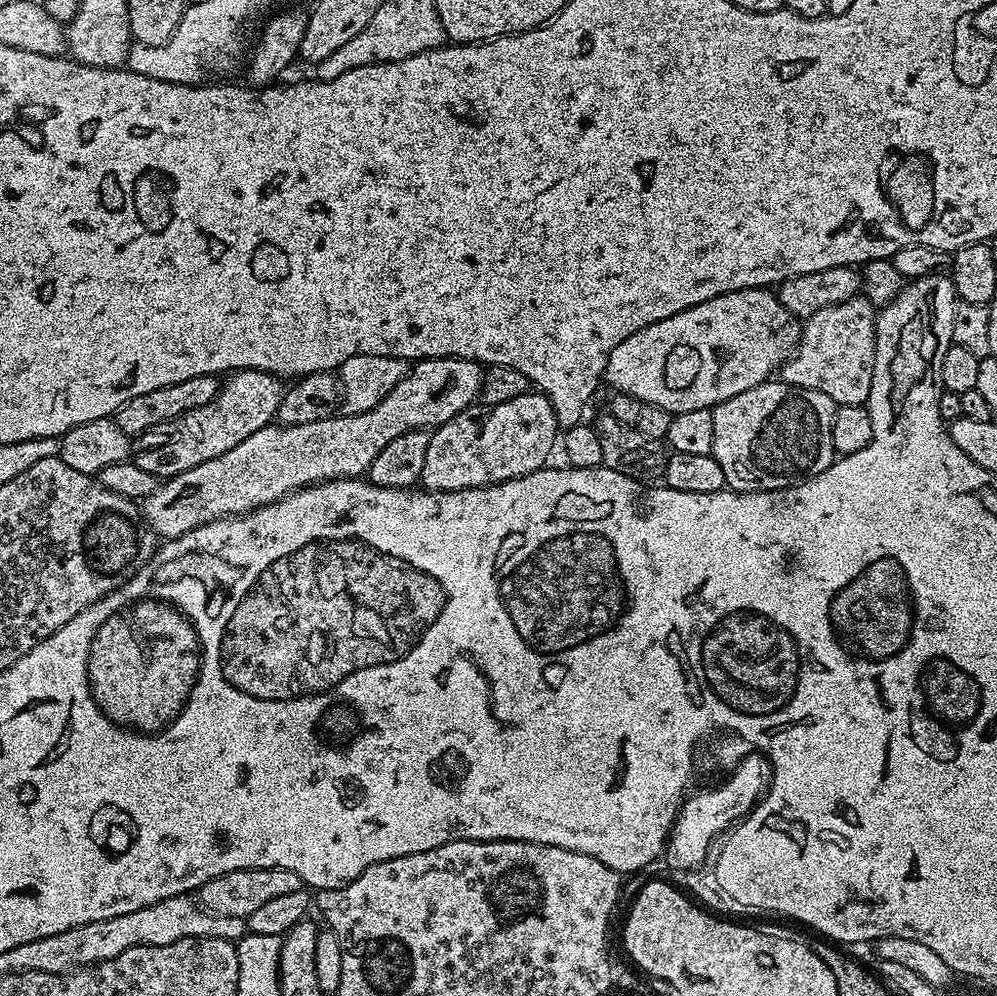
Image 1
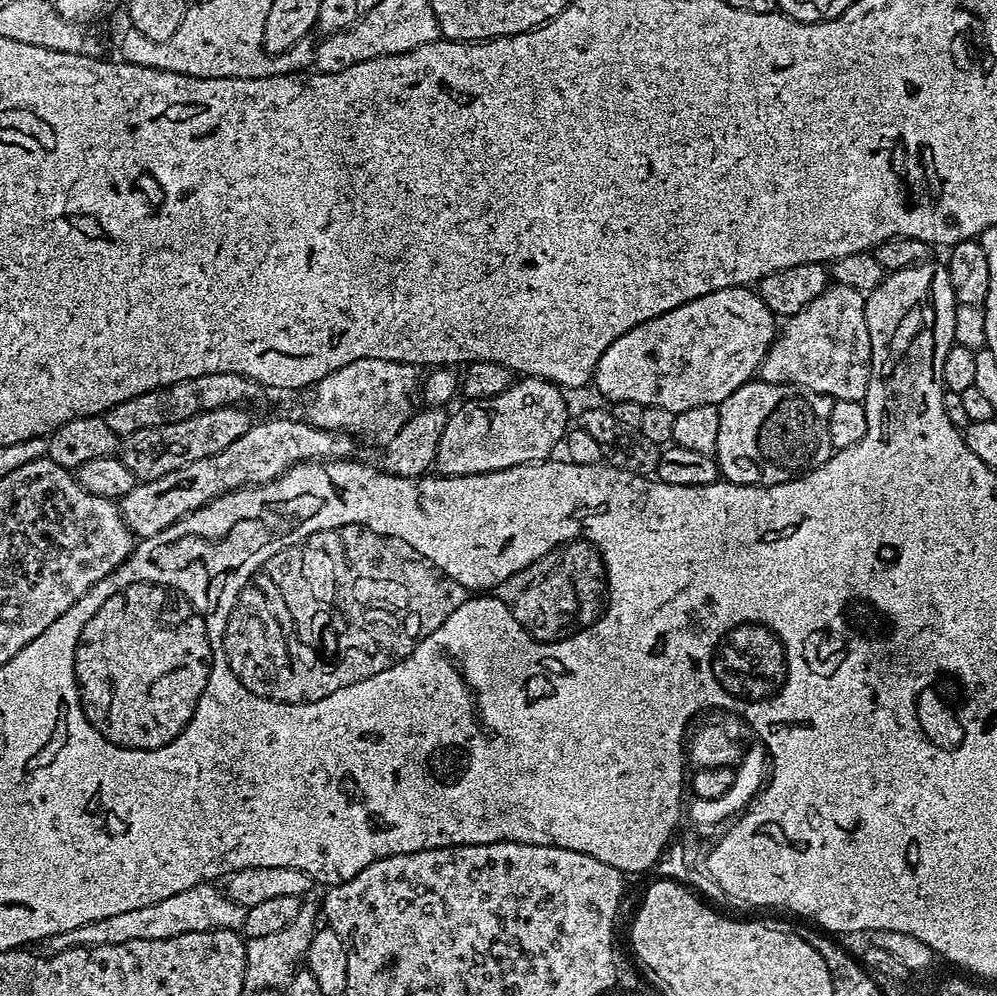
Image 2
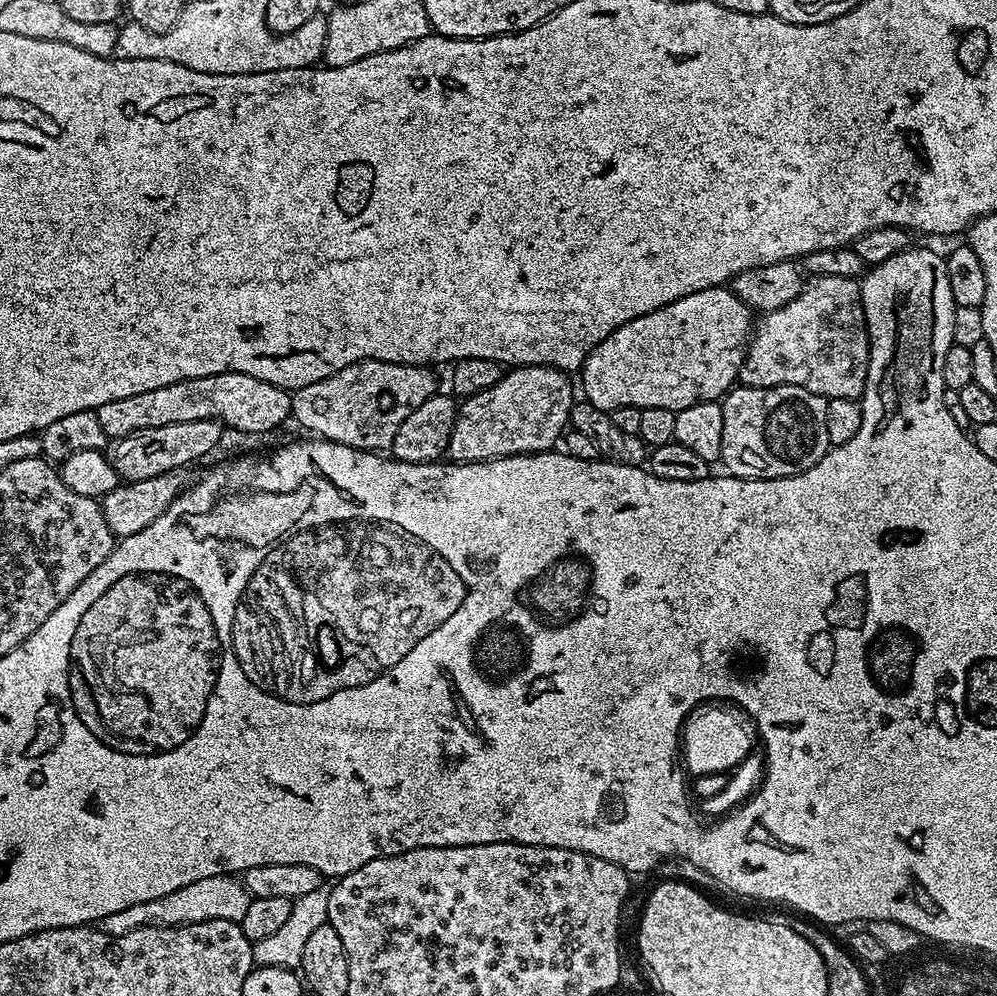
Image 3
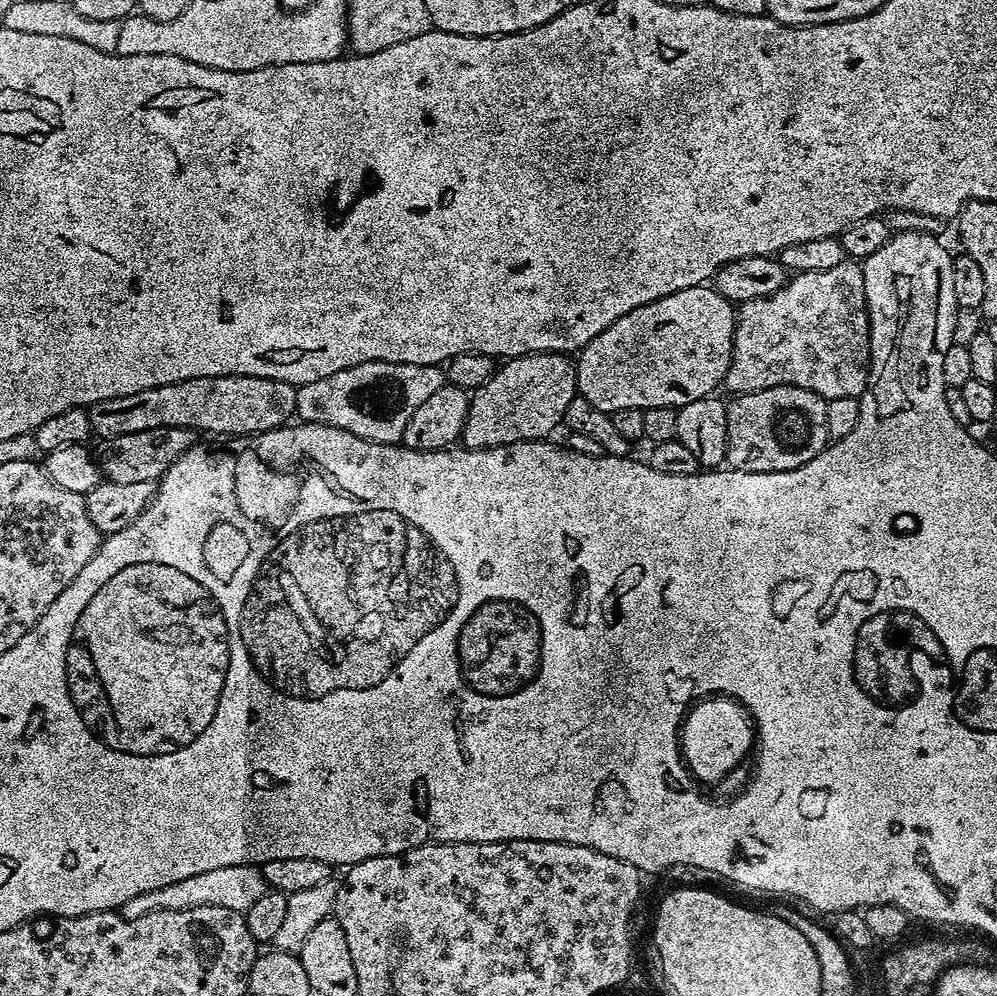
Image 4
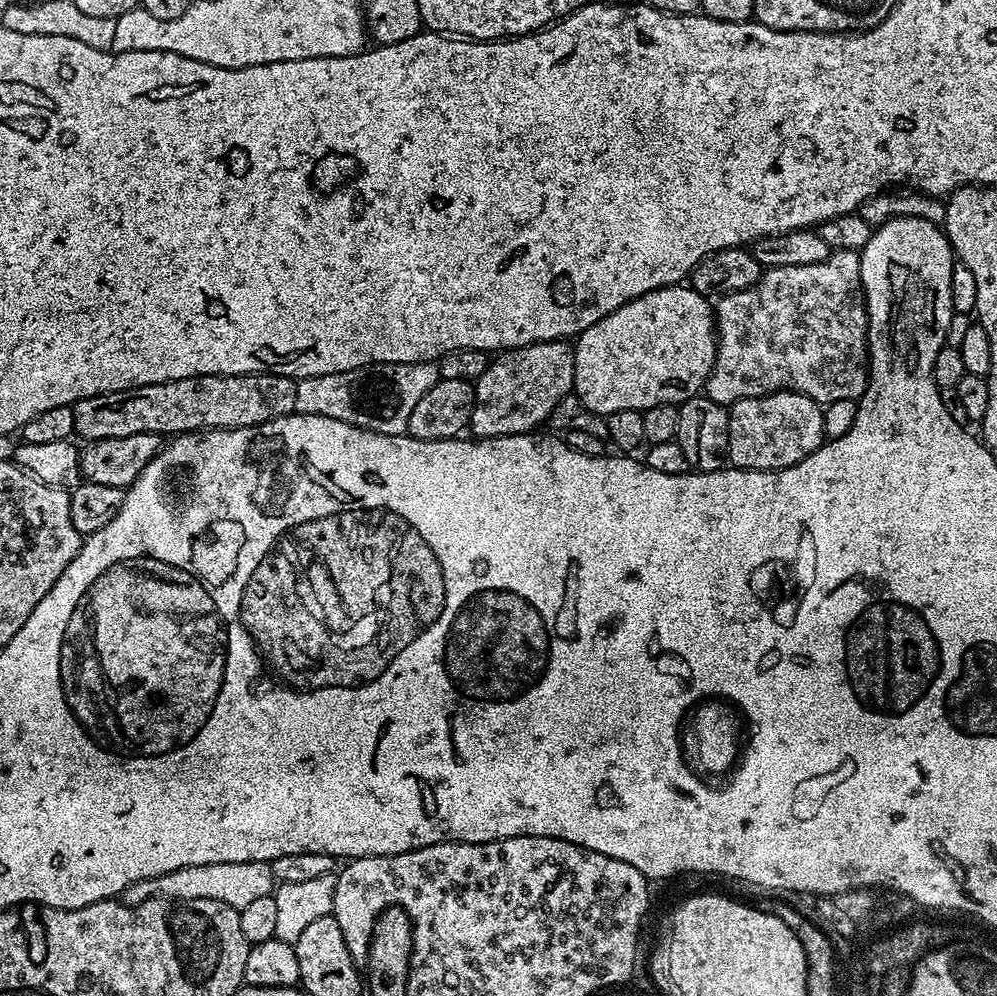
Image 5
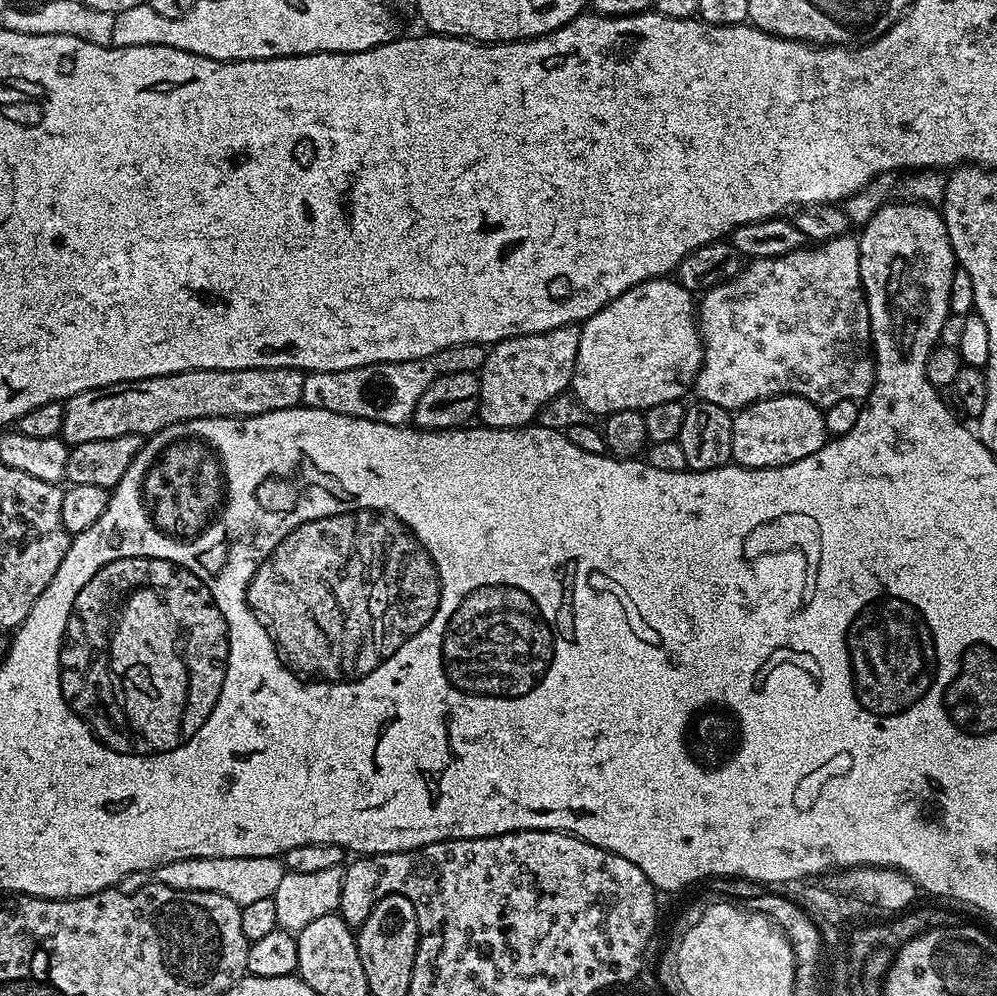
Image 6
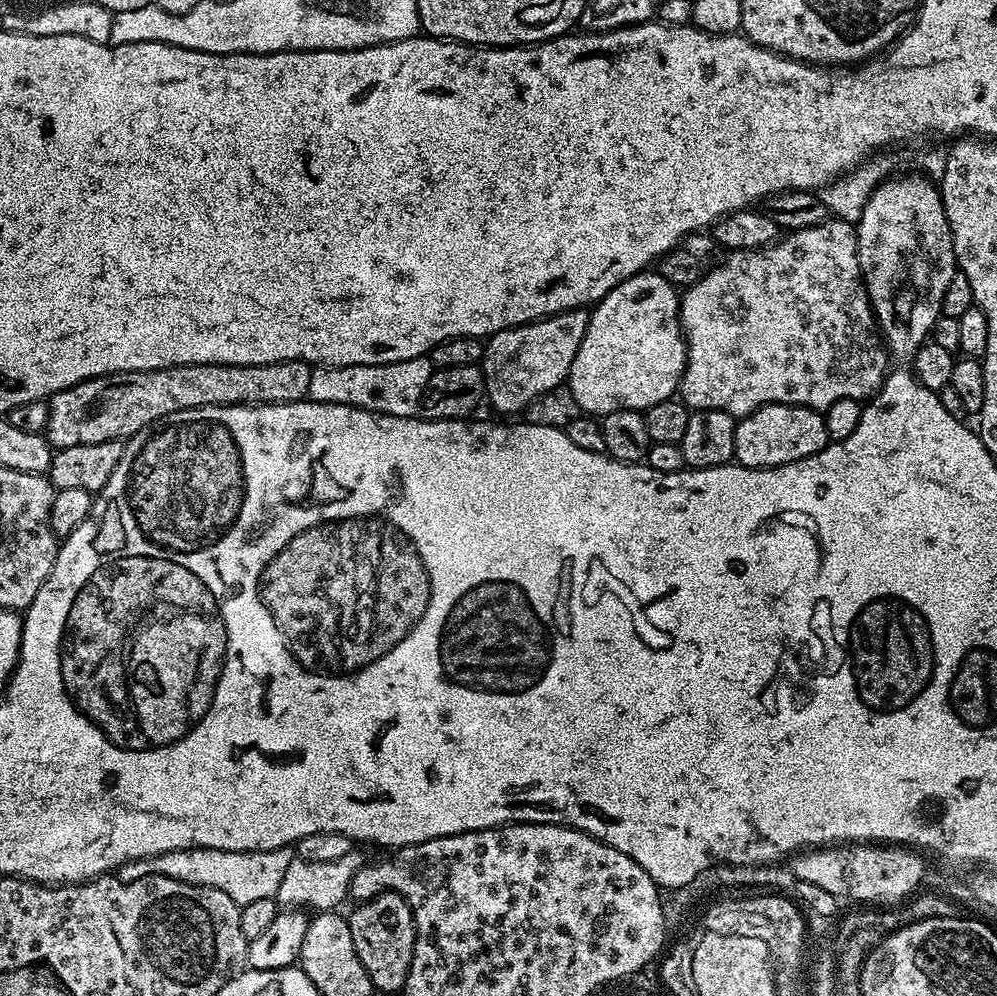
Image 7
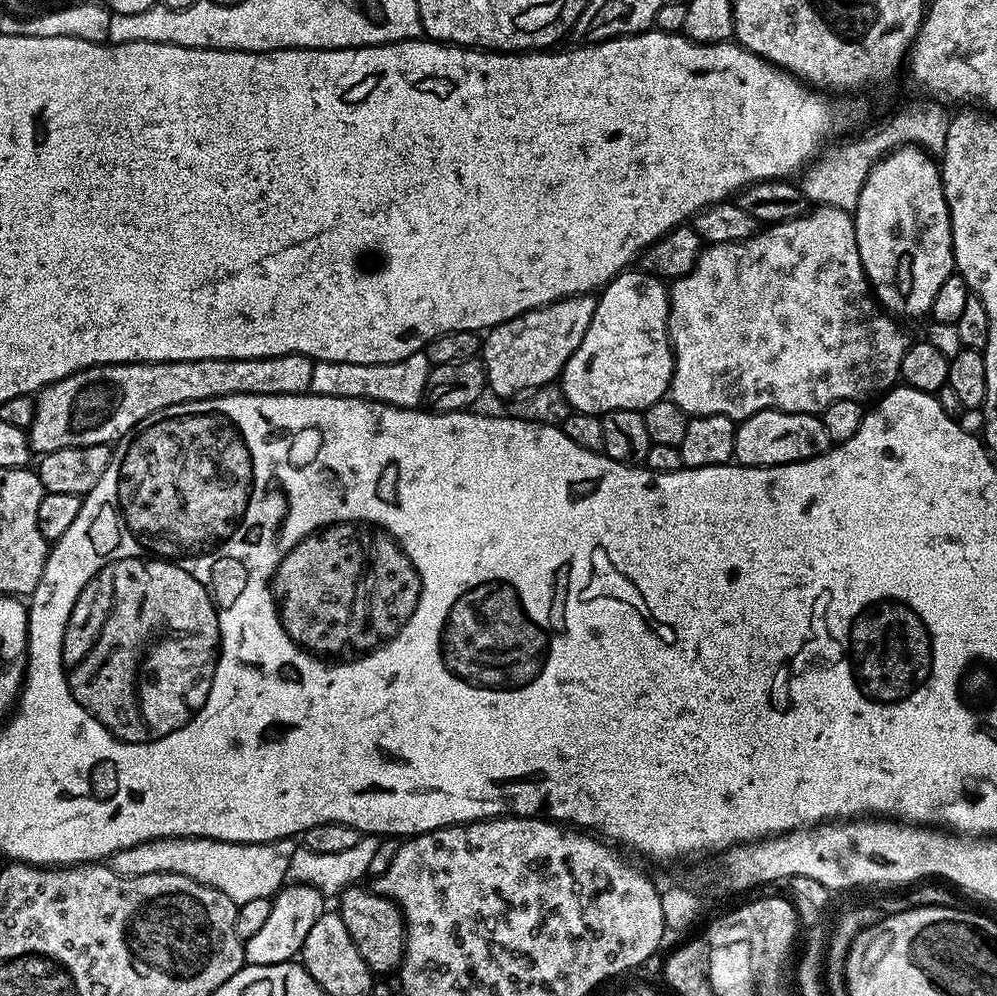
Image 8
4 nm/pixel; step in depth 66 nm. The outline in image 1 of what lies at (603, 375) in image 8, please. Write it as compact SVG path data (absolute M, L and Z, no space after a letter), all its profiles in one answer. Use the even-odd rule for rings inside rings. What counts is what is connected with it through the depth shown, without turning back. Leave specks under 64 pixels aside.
M768 288L734 290L733 292L722 294L718 298L710 298L710 302L702 302L698 306L690 306L670 318L662 318L658 322L654 322L650 326L646 326L642 330L630 334L630 338L626 338L626 342L618 342L618 346L614 346L614 350L606 362L604 380L606 384L609 384L609 389L621 392L622 394L630 394L634 398L641 400L644 404L662 406L662 410L673 414L685 412L686 410L713 409L717 404L726 402L738 394L742 394L742 390L750 390L754 386L763 384L765 380L769 379L779 369L780 365L792 359L793 352L796 351L796 347L800 344L801 331L801 321L794 314L790 314L790 310L786 310L786 306L782 306L782 302L776 296L775 291Z

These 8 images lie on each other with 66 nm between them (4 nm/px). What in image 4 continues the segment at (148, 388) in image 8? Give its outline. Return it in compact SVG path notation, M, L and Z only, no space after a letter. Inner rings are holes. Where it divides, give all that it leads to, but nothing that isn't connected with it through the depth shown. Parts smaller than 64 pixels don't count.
M257 376L190 378L126 398L106 398L87 405L88 422L98 437L125 436L155 428L191 428L197 434L217 432L227 438L252 438L257 432L285 427L295 417L297 385Z

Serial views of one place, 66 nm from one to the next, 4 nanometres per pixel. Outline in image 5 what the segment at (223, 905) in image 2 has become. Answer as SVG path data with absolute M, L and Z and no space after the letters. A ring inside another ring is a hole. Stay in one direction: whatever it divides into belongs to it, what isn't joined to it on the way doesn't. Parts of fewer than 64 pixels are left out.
M210 862L210 866L182 866L170 874L134 882L122 894L123 903L129 908L147 900L193 900L194 898L214 898L214 902L226 902L226 906L237 910L245 908L257 898L273 895L278 882L272 877L271 863L262 862Z

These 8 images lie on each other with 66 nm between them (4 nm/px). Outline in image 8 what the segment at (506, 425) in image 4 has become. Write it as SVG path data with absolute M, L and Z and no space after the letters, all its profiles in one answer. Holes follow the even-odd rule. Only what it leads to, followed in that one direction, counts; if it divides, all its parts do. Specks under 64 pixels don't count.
M592 294L567 296L564 300L524 312L518 318L510 318L506 323L499 324L496 328L487 329L482 340L482 363L490 392L496 396L511 398L517 392L526 392L529 388L553 383L563 372L570 354L574 354L574 350L578 350L578 346L594 318L596 302L597 297Z

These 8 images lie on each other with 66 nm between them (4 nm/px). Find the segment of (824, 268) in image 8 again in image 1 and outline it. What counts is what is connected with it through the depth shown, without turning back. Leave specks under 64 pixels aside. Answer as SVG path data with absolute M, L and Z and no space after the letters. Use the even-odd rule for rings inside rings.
M857 294L841 304L826 306L818 314L803 321L800 344L792 359L780 365L779 379L799 388L818 390L838 406L841 404L867 405L870 382L874 382L876 357L876 313L867 295Z

